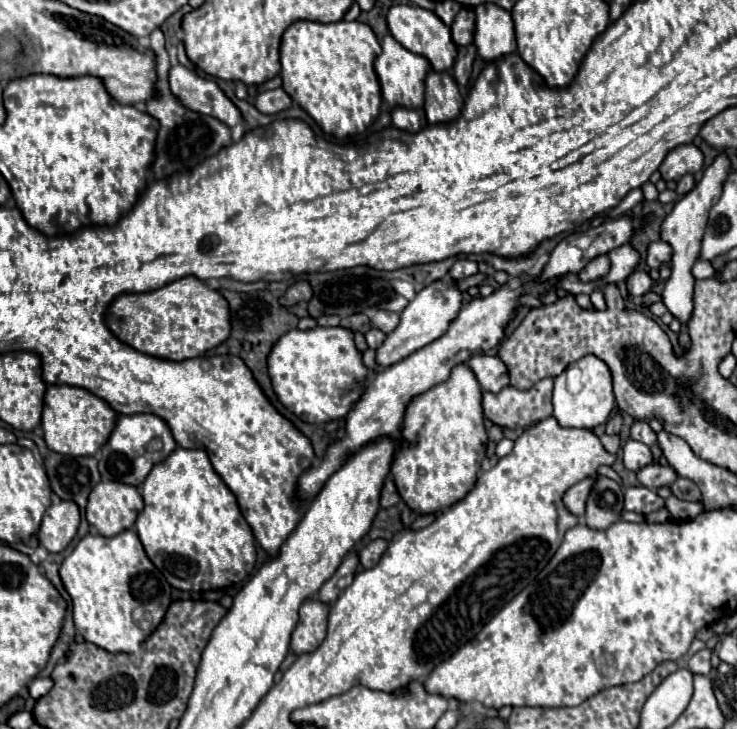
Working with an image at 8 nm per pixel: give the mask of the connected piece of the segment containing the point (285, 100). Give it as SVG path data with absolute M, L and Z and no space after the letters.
M273 89L273 91L263 91L257 101L255 101L257 111L263 115L275 115L291 107L291 97L283 89Z

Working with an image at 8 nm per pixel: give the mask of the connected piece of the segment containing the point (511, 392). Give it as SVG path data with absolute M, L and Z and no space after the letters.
M541 379L527 391L519 391L515 387L505 387L497 395L485 391L483 413L491 423L503 429L525 429L551 417L551 391L553 379Z

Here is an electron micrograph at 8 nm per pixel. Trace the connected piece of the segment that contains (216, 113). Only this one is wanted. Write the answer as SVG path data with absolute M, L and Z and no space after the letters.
M175 65L169 69L169 89L183 107L195 113L211 115L223 121L227 127L243 121L239 109L225 97L215 81L197 77L183 65Z

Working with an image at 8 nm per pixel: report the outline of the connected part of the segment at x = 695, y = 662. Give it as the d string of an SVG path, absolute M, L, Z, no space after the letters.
M701 649L693 657L689 657L689 671L699 673L699 675L709 675L711 673L711 655L713 649Z

